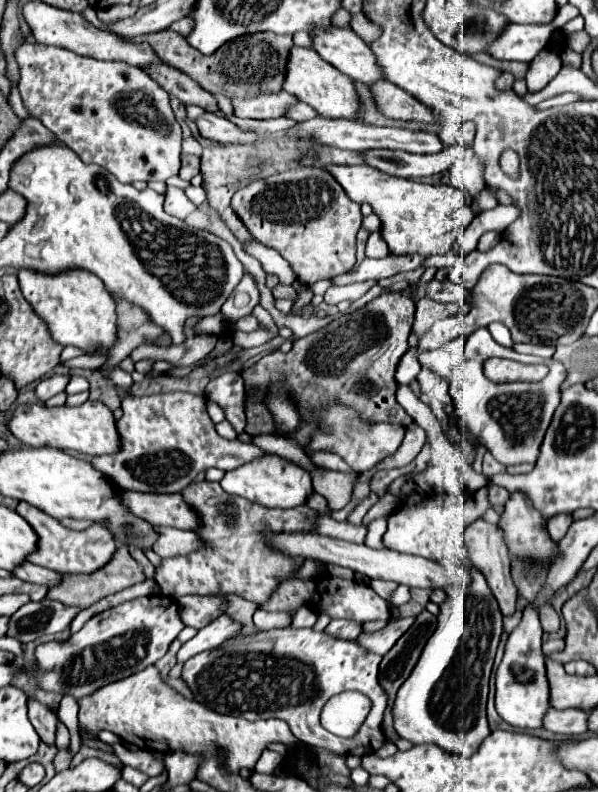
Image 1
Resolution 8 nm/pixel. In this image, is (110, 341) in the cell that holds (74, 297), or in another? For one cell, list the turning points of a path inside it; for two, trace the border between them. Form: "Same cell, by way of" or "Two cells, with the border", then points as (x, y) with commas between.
Same cell, by way of (104, 332)

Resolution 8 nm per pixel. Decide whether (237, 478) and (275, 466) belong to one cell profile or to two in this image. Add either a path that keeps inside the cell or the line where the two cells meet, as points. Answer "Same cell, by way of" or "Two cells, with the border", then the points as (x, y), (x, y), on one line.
Same cell, by way of (256, 467)

